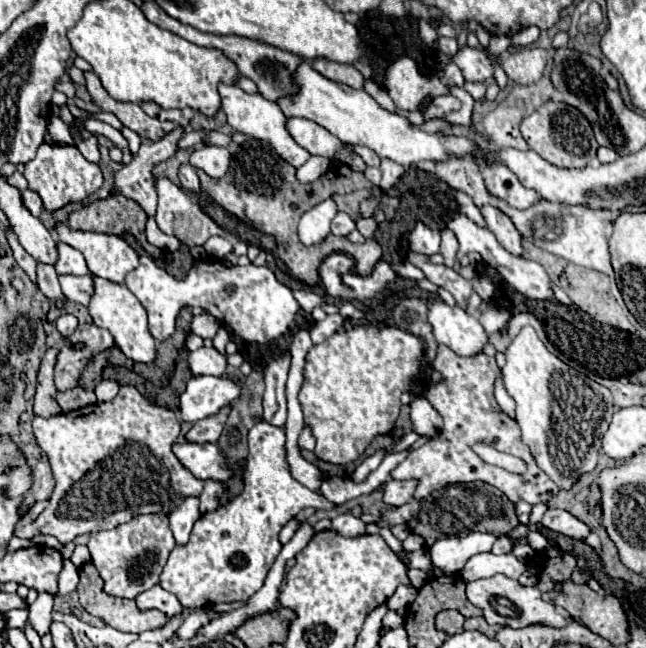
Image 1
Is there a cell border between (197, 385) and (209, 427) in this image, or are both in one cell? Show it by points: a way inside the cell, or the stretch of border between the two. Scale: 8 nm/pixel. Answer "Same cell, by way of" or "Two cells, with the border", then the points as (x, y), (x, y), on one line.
Two cells, with the border (193, 425), (196, 422), (203, 420), (204, 418), (217, 414), (224, 406), (232, 404)

